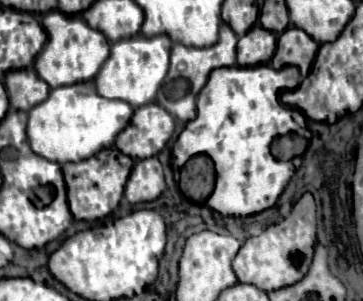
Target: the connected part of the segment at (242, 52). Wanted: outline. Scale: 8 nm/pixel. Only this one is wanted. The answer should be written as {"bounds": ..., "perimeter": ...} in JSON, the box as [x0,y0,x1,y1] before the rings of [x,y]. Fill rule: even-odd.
{"bounds":[238,26,276,66],"perimeter":[[[262,26],[250,28],[250,32],[238,40],[238,66],[268,64],[274,56],[274,48],[276,36],[272,32],[266,32]]]}

